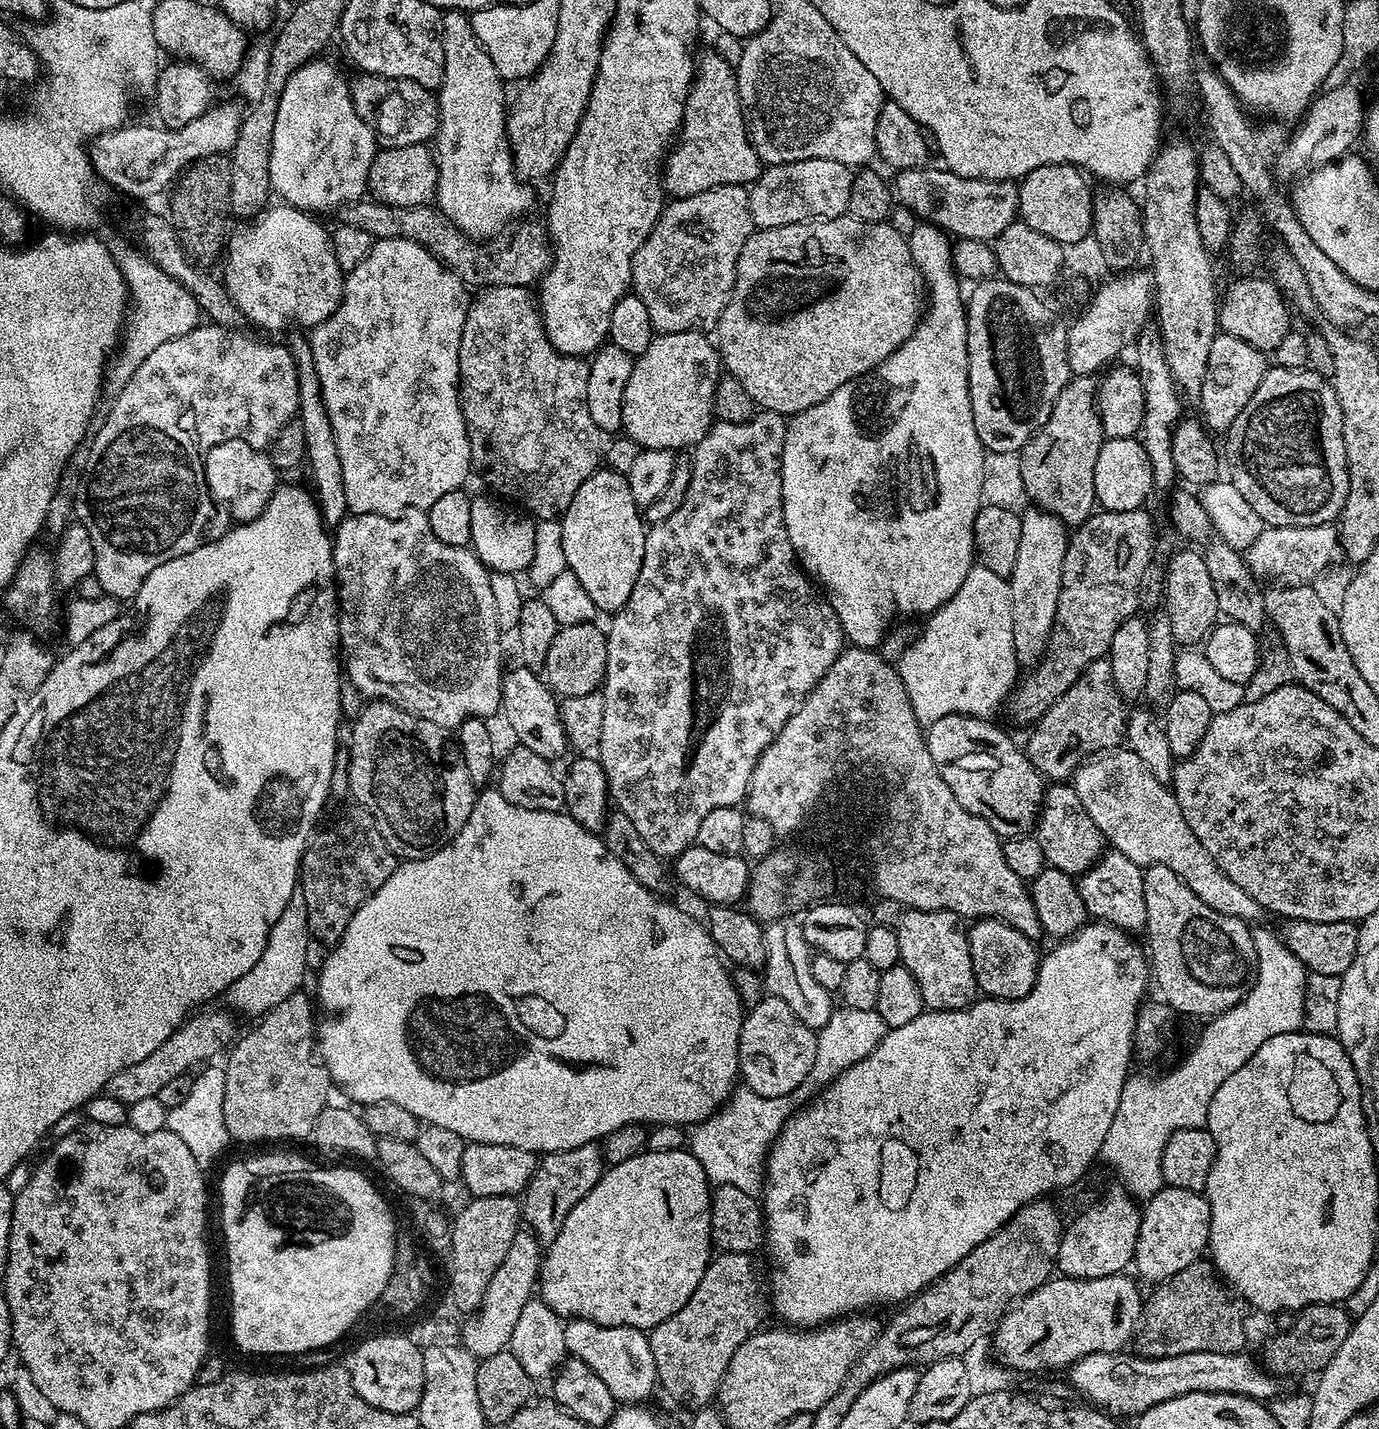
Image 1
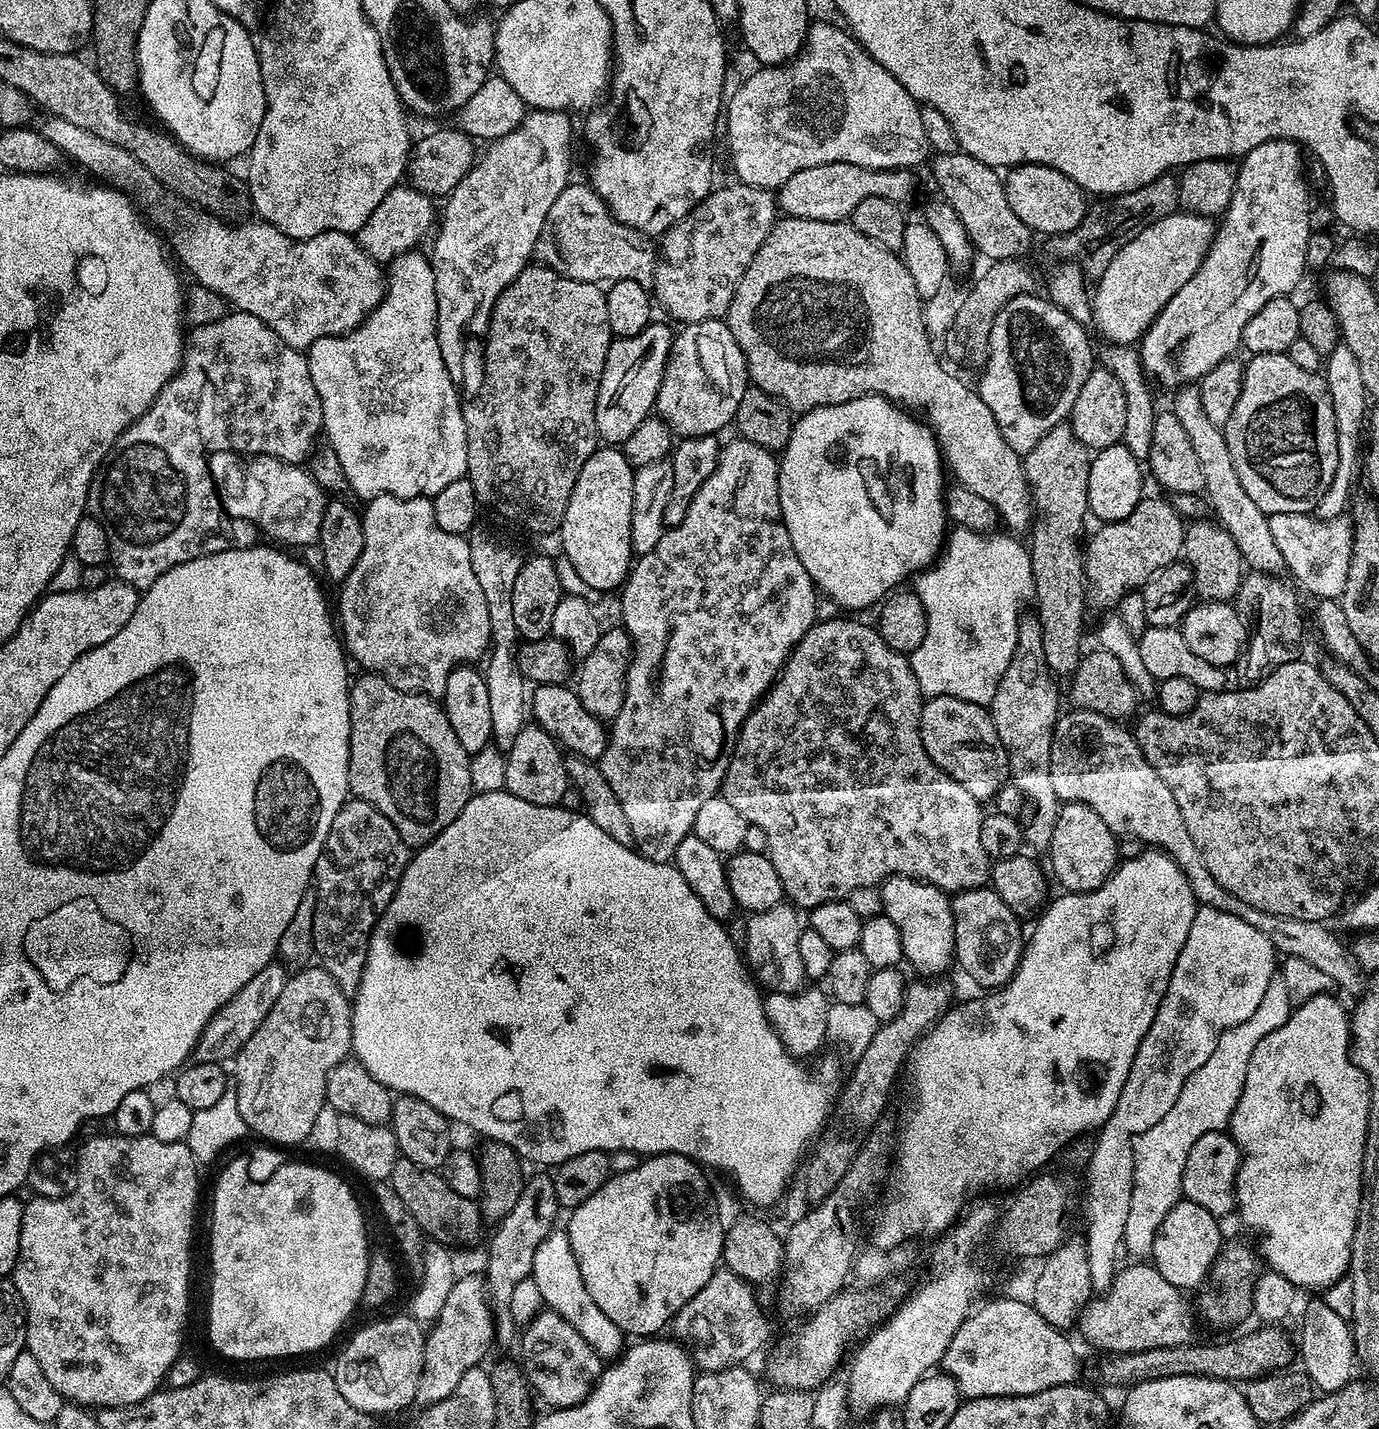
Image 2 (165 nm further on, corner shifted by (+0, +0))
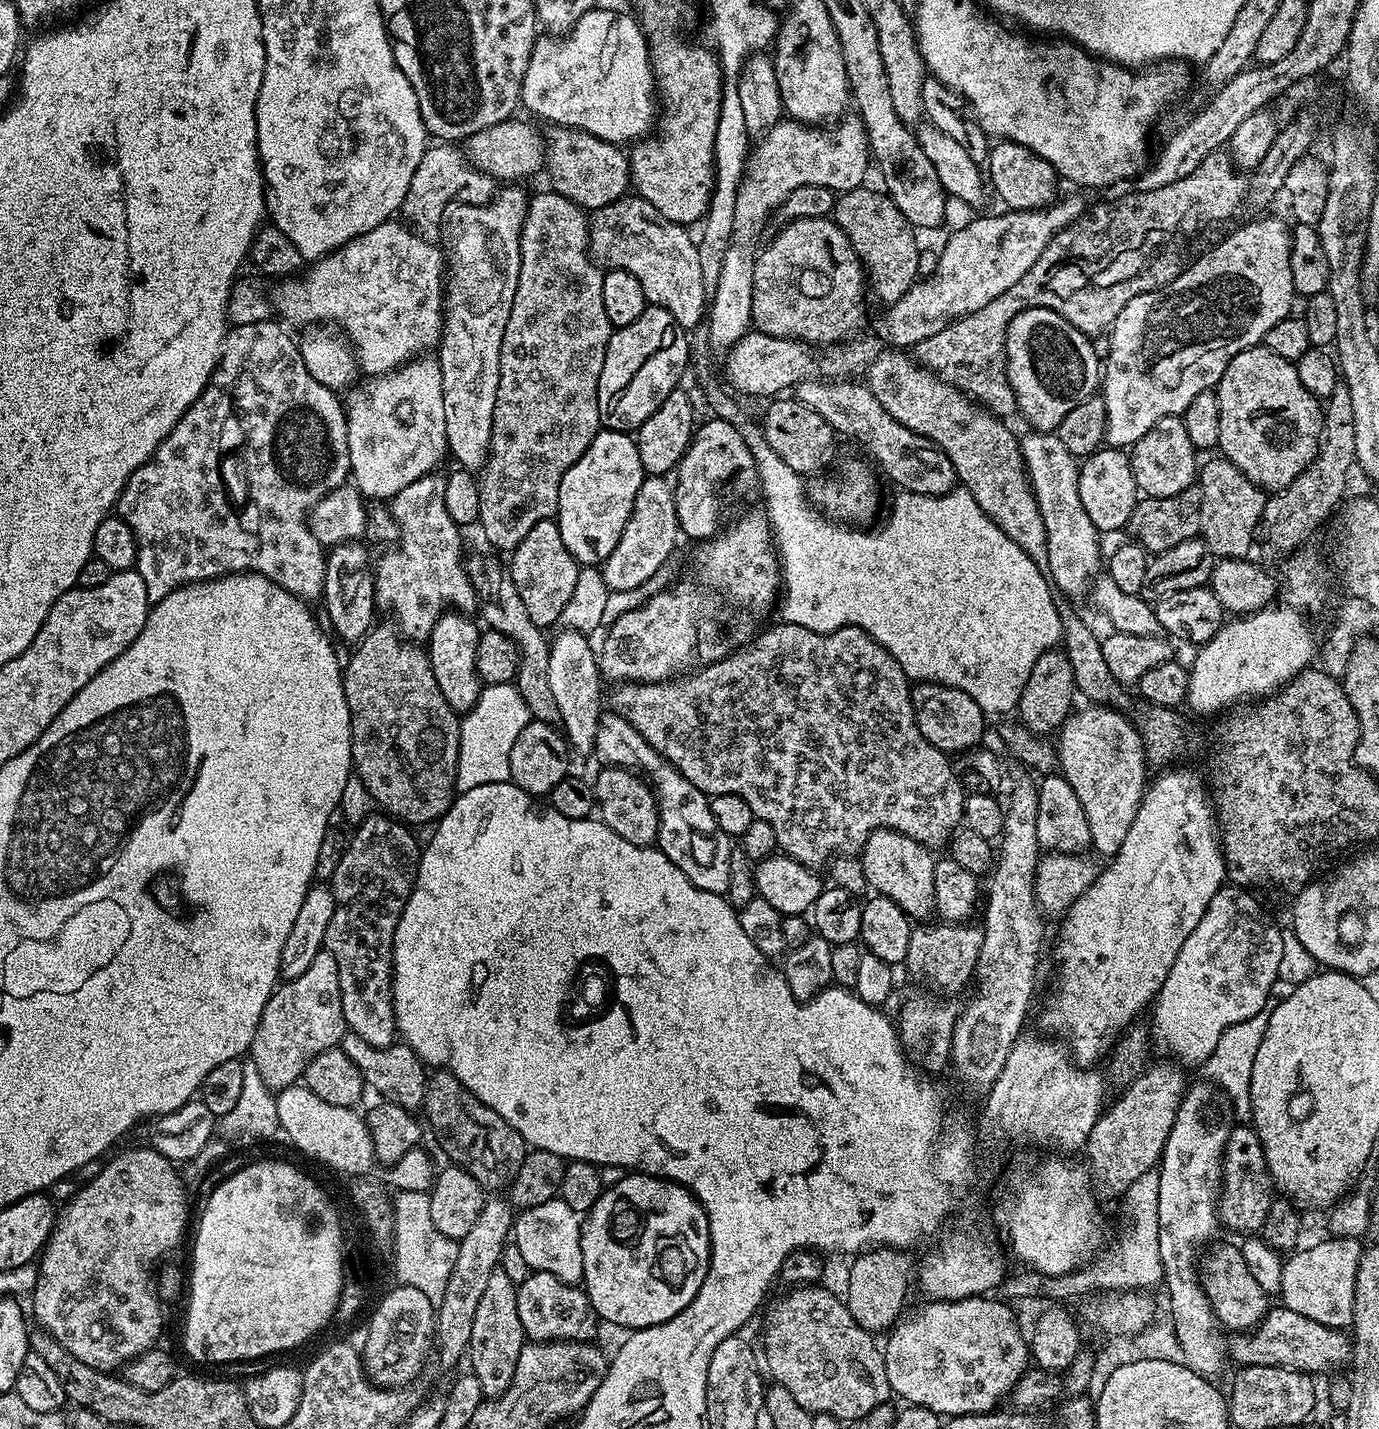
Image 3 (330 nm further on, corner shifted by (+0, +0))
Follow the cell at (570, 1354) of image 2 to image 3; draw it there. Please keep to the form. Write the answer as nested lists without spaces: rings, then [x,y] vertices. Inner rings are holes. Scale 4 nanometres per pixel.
[[[529,1271],[528,1277],[517,1287],[516,1297],[518,1298],[518,1318],[522,1318],[522,1330],[529,1341],[583,1340],[592,1342],[597,1339],[598,1317],[583,1287],[562,1282],[562,1278],[554,1278],[554,1274],[549,1272]]]

